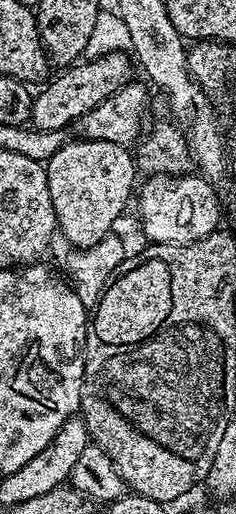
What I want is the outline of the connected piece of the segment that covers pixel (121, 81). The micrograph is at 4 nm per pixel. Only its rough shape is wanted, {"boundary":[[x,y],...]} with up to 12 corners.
{"boundary":[[115,54],[65,68],[33,96],[31,128],[68,129],[133,80]]}

